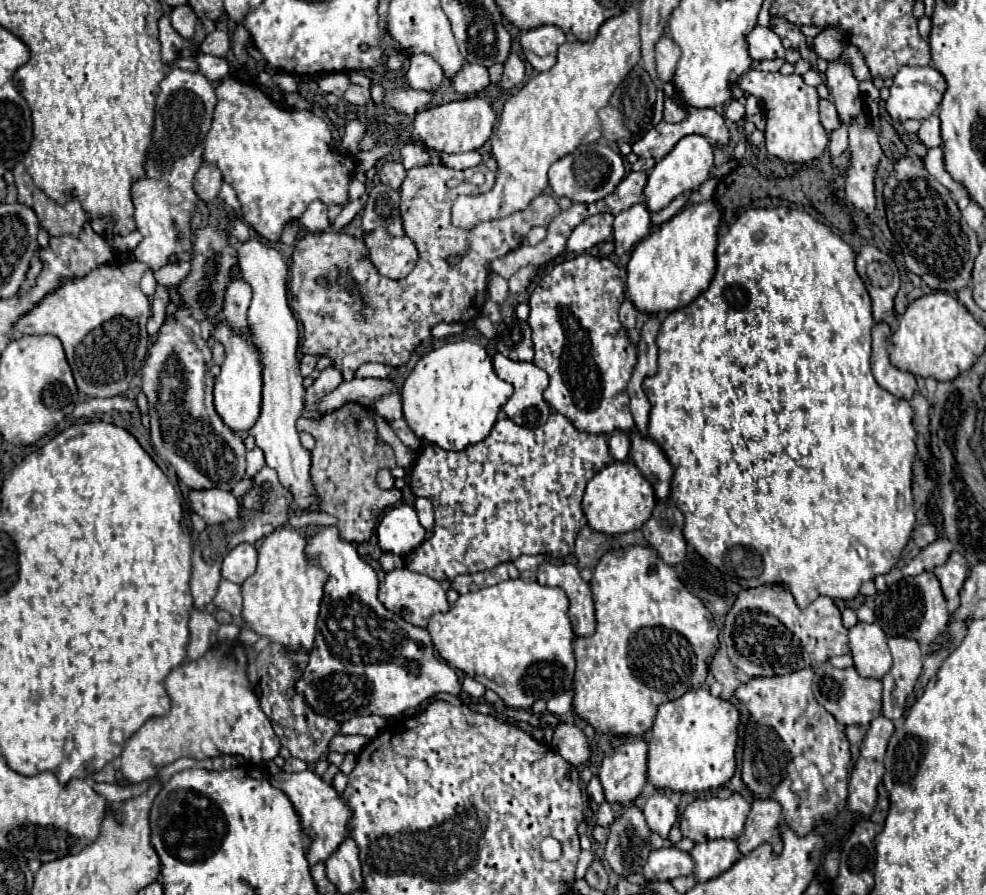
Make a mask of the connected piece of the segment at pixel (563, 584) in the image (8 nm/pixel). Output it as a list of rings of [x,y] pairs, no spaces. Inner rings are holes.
[[[543,563],[537,569],[539,585],[557,585],[569,599],[569,619],[575,635],[593,635],[595,631],[595,609],[589,583],[579,575],[573,563]]]

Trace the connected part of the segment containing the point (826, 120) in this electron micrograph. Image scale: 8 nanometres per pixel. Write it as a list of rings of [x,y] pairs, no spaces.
[[[829,99],[819,101],[819,117],[821,117],[821,125],[825,127],[827,133],[831,133],[833,129],[837,129],[841,125],[837,119],[837,109],[833,107],[833,103]]]

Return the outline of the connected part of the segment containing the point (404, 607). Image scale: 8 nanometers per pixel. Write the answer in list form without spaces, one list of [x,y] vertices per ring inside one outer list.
[[[407,567],[393,569],[391,573],[385,575],[383,585],[379,587],[379,599],[381,599],[381,603],[383,603],[389,611],[401,615],[407,623],[413,623],[415,627],[427,627],[431,615],[449,611],[447,591],[441,587],[441,583],[435,581],[435,579],[431,579],[431,577],[427,577],[427,575],[409,571]]]

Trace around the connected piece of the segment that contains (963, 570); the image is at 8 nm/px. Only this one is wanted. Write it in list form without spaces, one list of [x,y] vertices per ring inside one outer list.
[[[953,551],[949,555],[947,563],[941,565],[941,567],[935,567],[933,573],[939,579],[941,589],[943,589],[943,595],[947,599],[947,607],[953,613],[959,607],[959,591],[961,591],[965,579],[967,579],[969,565],[965,563],[965,557],[961,553]]]

